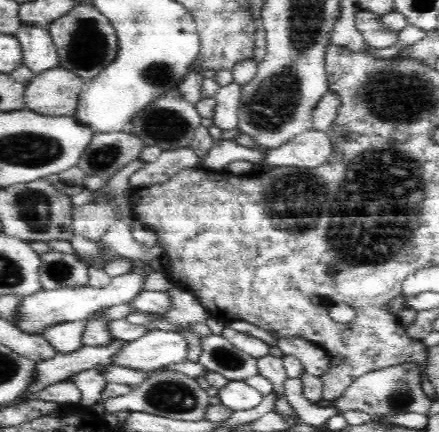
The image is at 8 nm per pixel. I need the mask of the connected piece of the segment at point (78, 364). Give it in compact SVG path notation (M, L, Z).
M112 339L104 346L82 345L72 352L57 352L48 360L36 362L34 382L26 390L26 394L22 394L20 397L30 398L40 390L44 390L46 386L66 380L73 374L82 372L82 370L96 368L96 366L102 366L102 364L111 364L116 352L120 352L120 348L126 346L126 344L128 344L128 341Z

